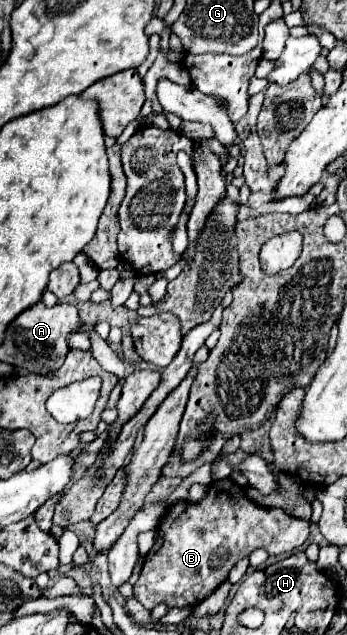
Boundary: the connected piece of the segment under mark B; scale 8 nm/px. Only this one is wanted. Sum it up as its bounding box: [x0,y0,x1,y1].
[134,479,308,609]

